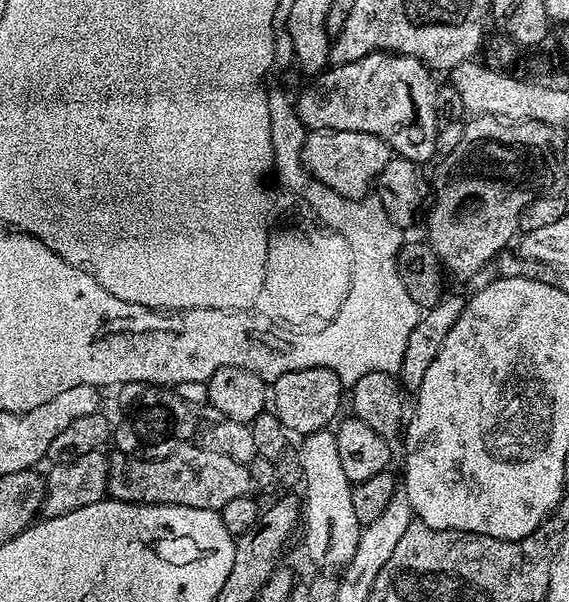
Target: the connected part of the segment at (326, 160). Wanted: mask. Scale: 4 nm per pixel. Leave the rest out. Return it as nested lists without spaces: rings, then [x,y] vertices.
[[[325,130],[324,132],[308,131],[307,141],[303,144],[303,164],[329,190],[345,198],[357,198],[372,191],[375,179],[385,170],[392,158],[391,147],[381,138],[364,132],[342,132]]]

